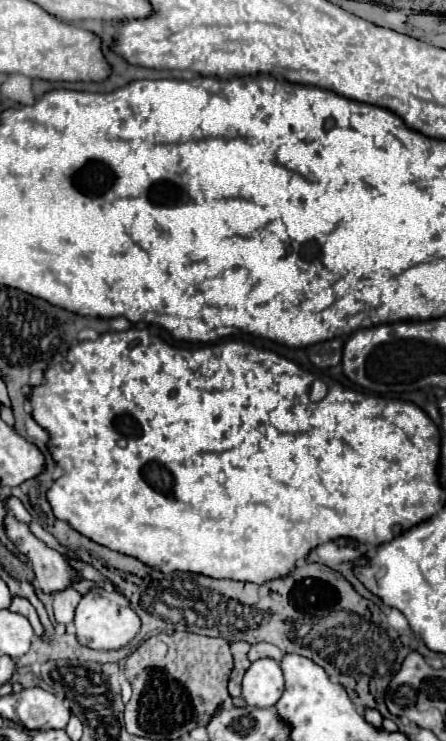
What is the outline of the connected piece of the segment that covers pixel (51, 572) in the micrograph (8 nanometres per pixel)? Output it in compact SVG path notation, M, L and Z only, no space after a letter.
M14 516L8 518L8 522L4 522L4 532L6 536L14 542L14 546L28 556L30 566L36 574L36 588L40 588L42 592L58 592L64 590L66 586L72 584L72 580L80 578L62 558L60 552L56 552L54 548L46 546L44 542L40 542L28 528L28 524L16 520Z

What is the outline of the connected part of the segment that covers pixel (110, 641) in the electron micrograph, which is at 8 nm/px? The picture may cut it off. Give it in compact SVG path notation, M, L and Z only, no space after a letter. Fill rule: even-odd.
M94 586L82 596L80 604L76 606L74 626L80 644L94 650L118 650L136 636L136 632L140 630L140 618L120 592L108 592L100 586Z

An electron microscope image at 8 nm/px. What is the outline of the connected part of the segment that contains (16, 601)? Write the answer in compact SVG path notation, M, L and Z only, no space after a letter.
M14 596L14 598L12 598L12 604L10 604L10 610L12 610L12 612L18 612L18 614L22 614L22 616L26 616L26 618L30 620L30 624L32 624L36 636L42 636L44 630L42 630L42 624L40 624L38 614L36 614L34 606L30 604L30 600L26 600L26 598L22 598L22 596Z

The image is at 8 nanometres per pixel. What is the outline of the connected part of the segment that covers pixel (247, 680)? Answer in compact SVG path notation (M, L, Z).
M260 658L252 662L242 680L242 696L248 706L268 708L274 706L284 690L282 670L276 660Z

